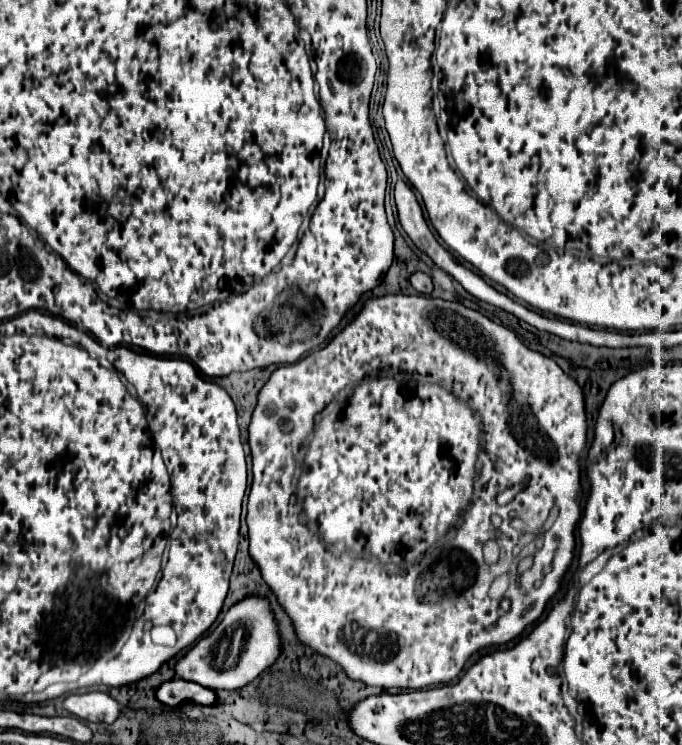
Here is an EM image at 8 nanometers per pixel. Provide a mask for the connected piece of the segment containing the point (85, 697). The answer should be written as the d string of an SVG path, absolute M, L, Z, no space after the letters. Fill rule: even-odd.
M87 692L71 694L65 698L63 706L77 718L87 722L105 722L113 724L119 716L119 704L105 692Z

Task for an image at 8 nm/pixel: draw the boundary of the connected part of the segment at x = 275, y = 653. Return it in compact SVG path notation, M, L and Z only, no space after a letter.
M245 596L243 600L235 602L223 622L209 634L209 636L203 636L177 664L175 672L179 678L183 680L189 680L189 682L195 682L195 684L201 684L205 688L211 688L211 690L237 690L237 688L243 688L247 686L249 682L253 682L263 670L271 668L277 658L281 654L281 636L279 636L279 626L275 622L275 614L271 610L271 604L267 598L263 596Z

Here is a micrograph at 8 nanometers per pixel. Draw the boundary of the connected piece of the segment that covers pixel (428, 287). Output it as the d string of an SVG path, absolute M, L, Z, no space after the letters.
M415 272L415 274L411 276L411 284L413 284L413 288L415 288L419 294L429 296L429 294L433 292L433 282L431 282L431 278L429 278L427 274L423 274L423 272Z

